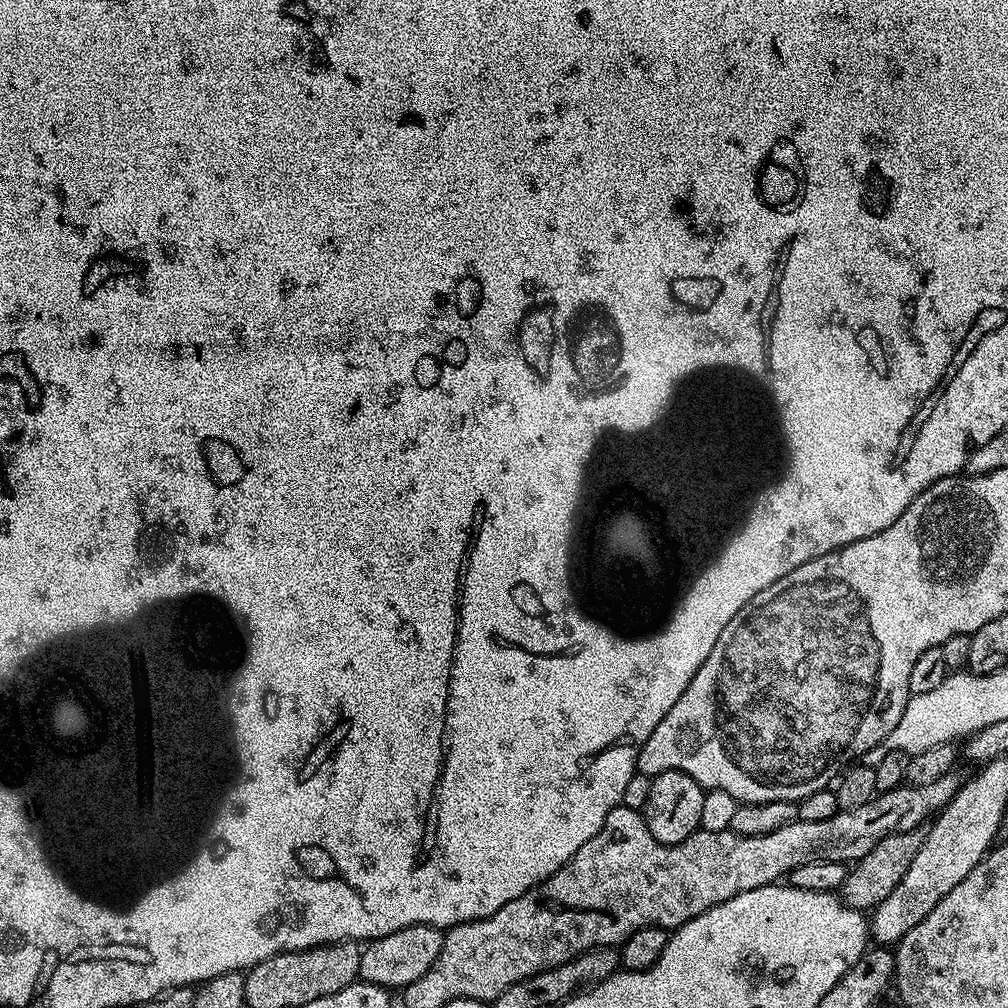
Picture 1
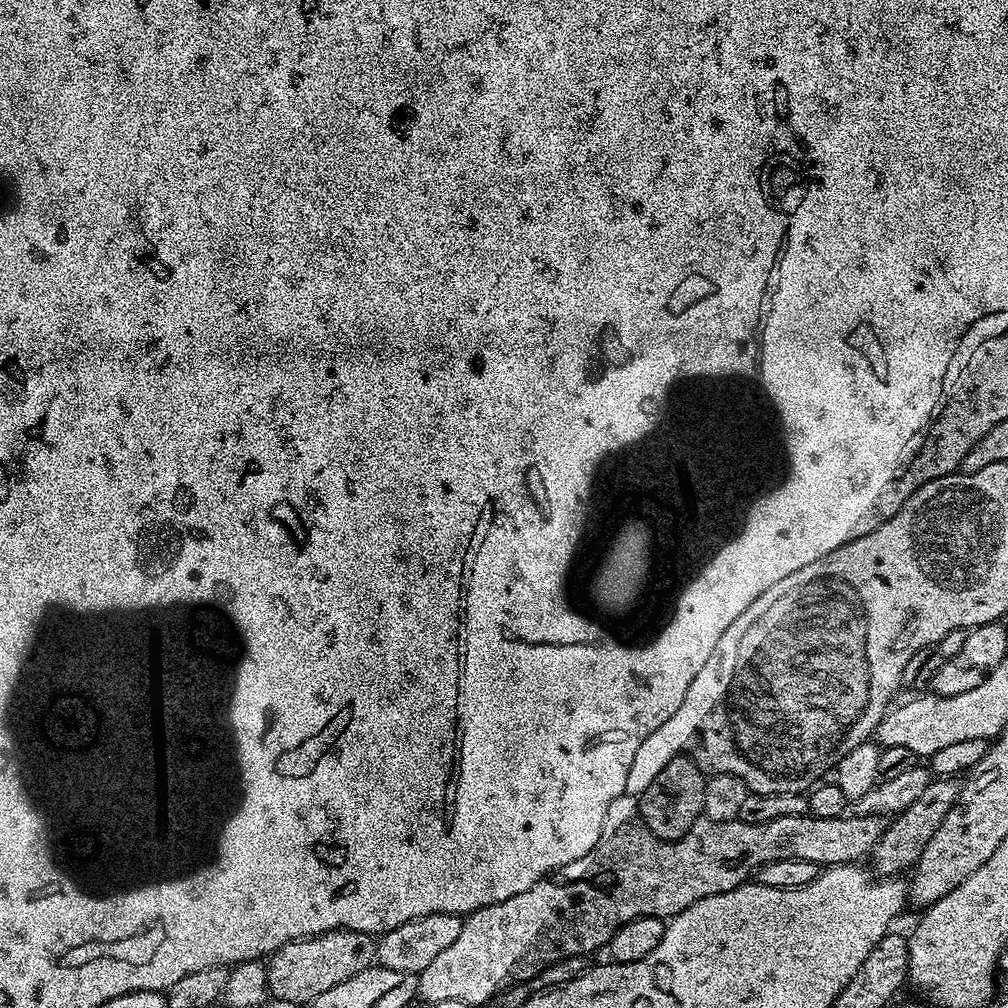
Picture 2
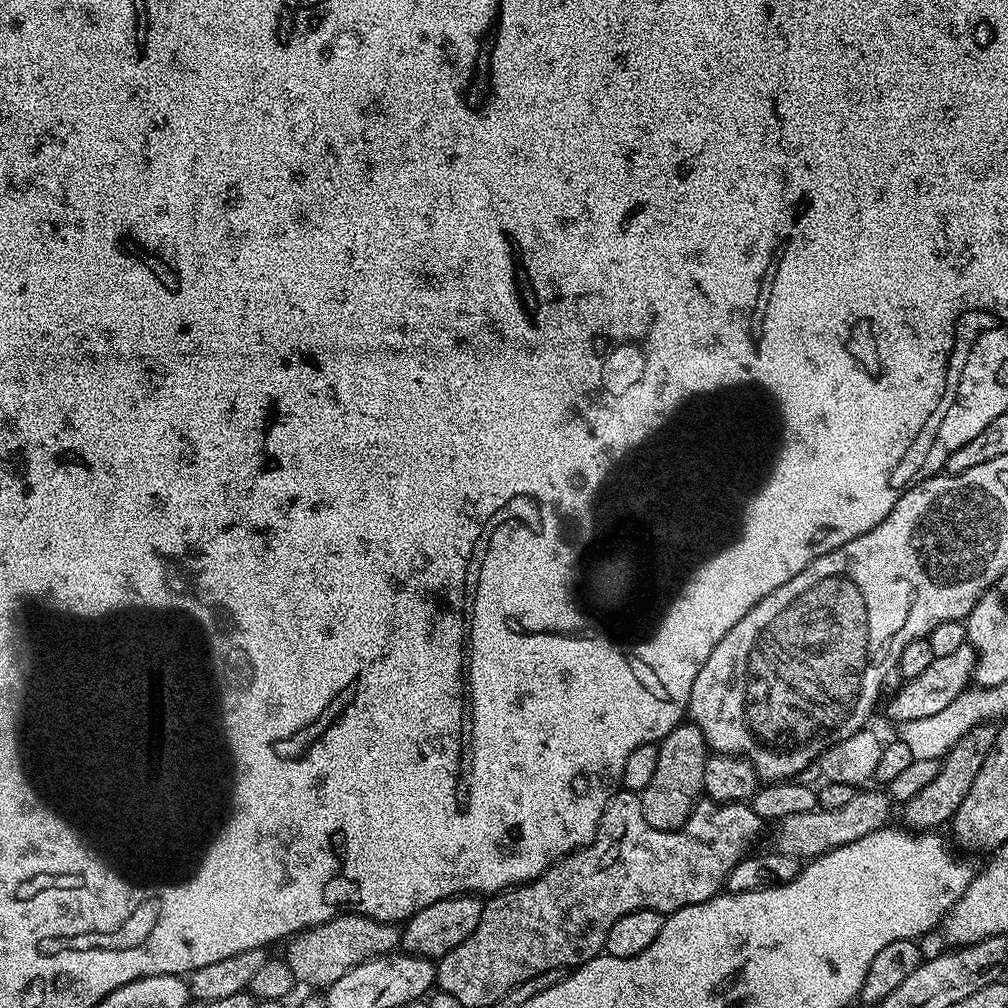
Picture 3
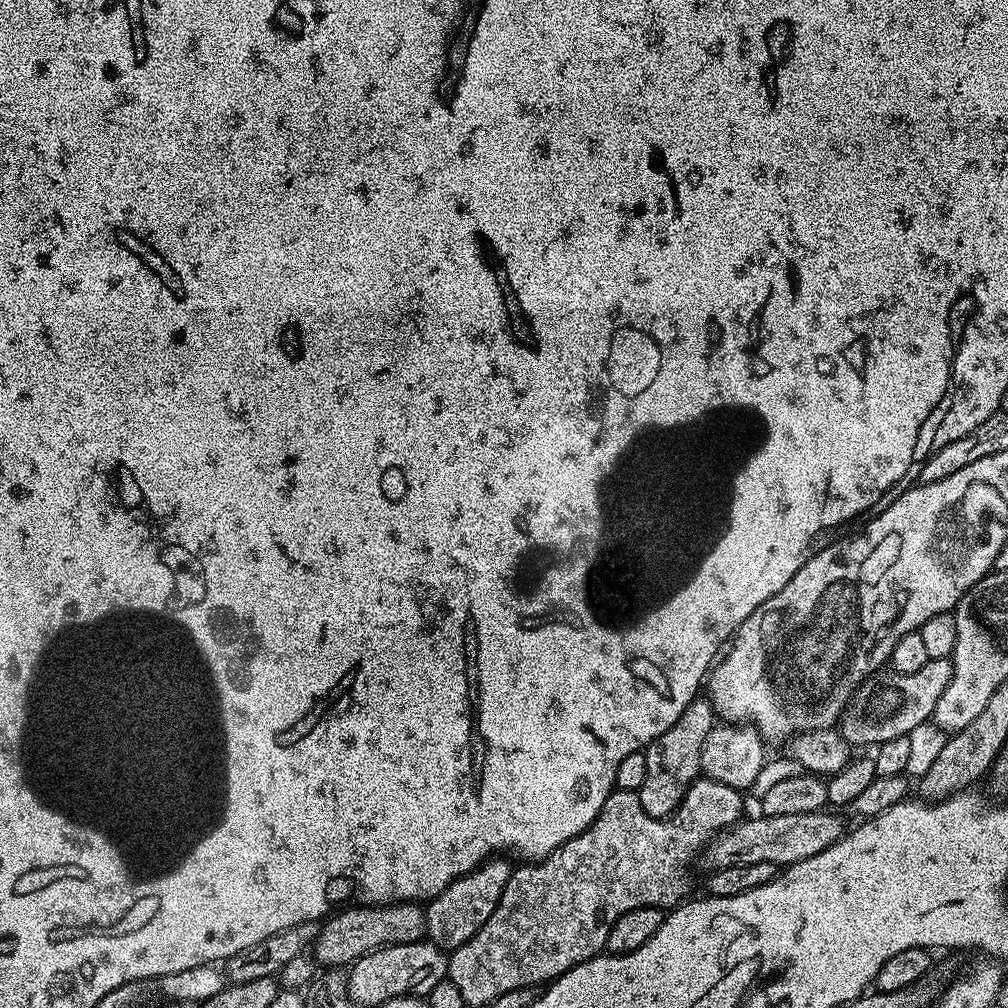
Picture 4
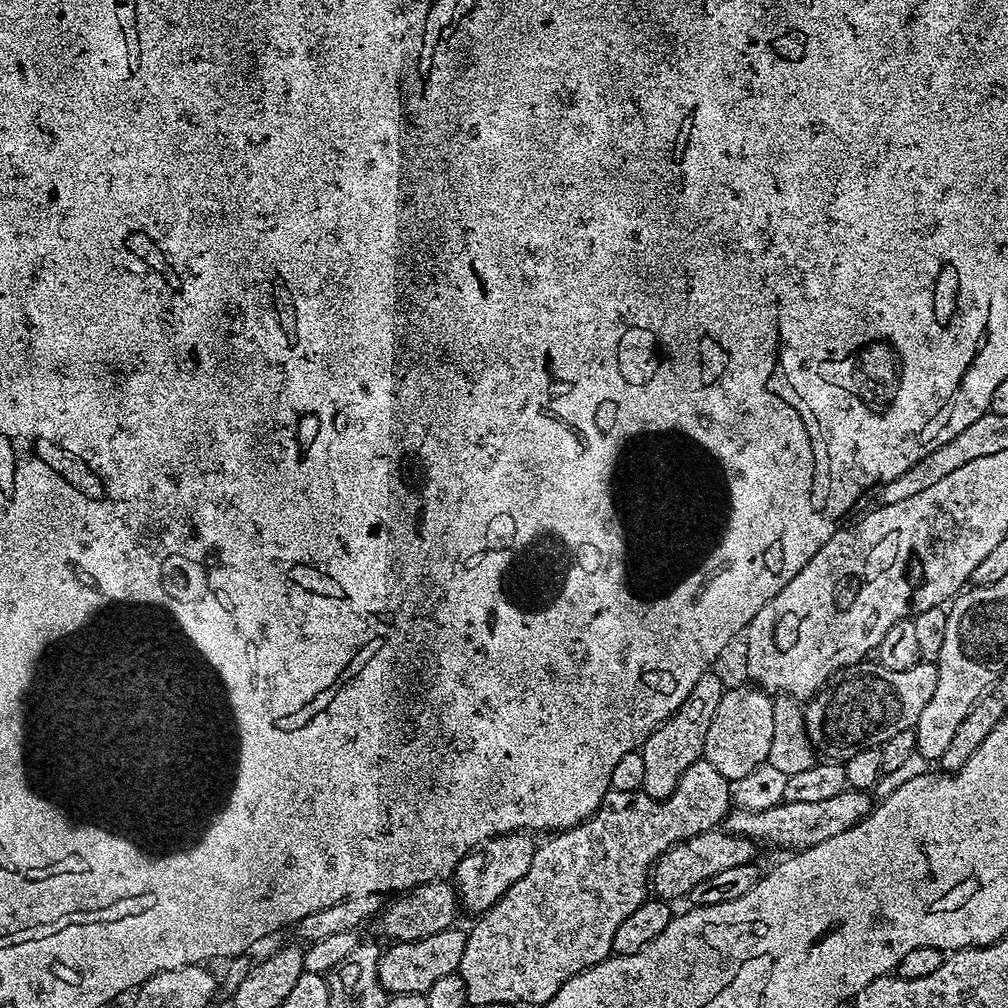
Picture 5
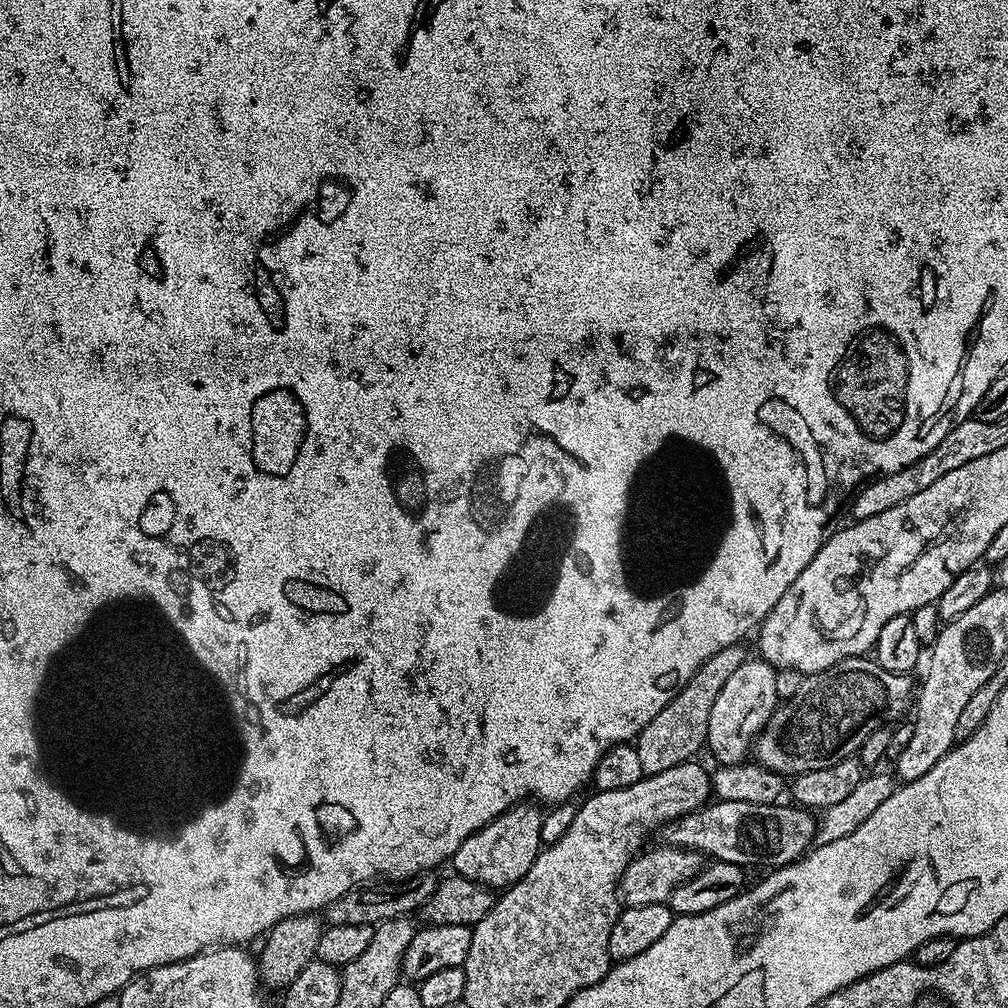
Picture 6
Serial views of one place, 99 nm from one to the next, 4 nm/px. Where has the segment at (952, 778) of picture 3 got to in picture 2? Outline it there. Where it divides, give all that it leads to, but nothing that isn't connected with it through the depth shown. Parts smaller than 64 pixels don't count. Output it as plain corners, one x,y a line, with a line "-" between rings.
936,778
922,790
922,795
914,798
906,810
902,810
887,821
884,833
878,838
870,853
871,867
880,878
896,878
916,867
922,850
926,850
926,842
934,838
934,830
942,826
942,818
950,814
956,804
961,785
952,778

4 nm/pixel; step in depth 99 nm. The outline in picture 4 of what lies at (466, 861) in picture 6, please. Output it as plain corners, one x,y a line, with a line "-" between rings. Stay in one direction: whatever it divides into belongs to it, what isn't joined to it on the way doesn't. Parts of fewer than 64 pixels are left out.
493,858
484,861
473,872
459,876
442,894
438,894
433,900
427,901
424,913
424,931
427,939
433,944
445,950
461,948
494,914
498,902
502,898
502,890
506,890
506,882
512,877
513,861
508,858

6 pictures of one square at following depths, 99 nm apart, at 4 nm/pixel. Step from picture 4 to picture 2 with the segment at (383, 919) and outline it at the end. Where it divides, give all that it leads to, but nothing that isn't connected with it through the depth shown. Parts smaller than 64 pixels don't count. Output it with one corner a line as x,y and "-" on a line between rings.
335,928
317,936
305,936
302,940
292,940
283,944
276,952
267,957
268,991
271,999
285,1000
288,1004
303,1006
318,994
326,994
333,986
346,982
346,978
354,978
354,974
362,974
362,970
373,967
376,959
376,940
367,932
355,932
349,928

